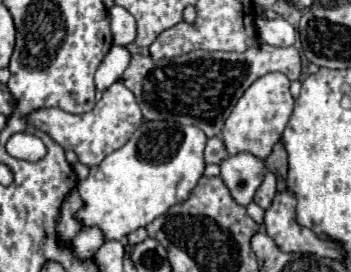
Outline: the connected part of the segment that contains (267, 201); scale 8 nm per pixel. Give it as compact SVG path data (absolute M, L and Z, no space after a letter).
M268 172L266 178L264 178L264 182L262 182L262 186L256 190L254 202L266 210L272 204L274 196L276 196L276 176L272 172Z

